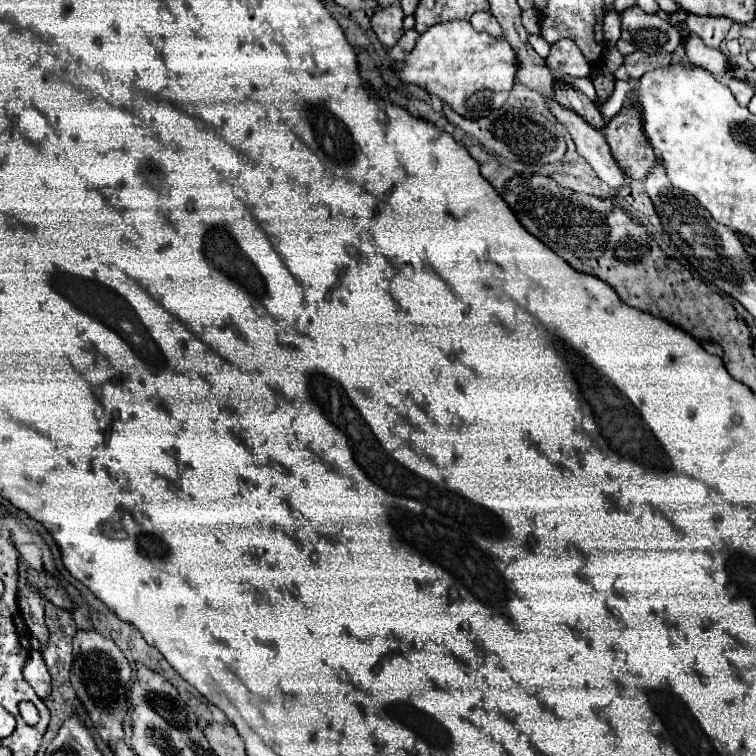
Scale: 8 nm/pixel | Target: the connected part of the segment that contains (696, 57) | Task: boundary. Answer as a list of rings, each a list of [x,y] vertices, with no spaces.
[[[690,34],[684,48],[686,48],[684,52],[686,52],[686,58],[690,64],[708,70],[718,80],[728,80],[730,62],[726,60],[726,56],[720,50],[712,50],[712,48],[704,46],[704,42],[696,34]]]

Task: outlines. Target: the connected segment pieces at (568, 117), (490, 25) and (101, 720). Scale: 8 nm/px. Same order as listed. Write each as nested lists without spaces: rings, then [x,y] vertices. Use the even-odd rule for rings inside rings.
[[[546,98],[546,104],[556,116],[556,120],[568,128],[578,148],[578,154],[588,160],[588,164],[594,168],[600,180],[612,188],[622,188],[626,184],[626,174],[624,170],[620,170],[616,158],[612,156],[604,134],[592,128],[588,122],[584,122],[584,118],[580,118],[576,112],[564,110],[554,98]]]
[[[476,12],[470,18],[470,24],[478,30],[478,32],[488,32],[492,36],[502,36],[502,28],[496,22],[496,18],[490,12]]]
[[[78,630],[72,638],[72,644],[74,644],[74,652],[72,652],[74,660],[72,660],[70,682],[80,702],[88,710],[94,726],[98,728],[106,744],[122,740],[124,738],[122,722],[124,718],[128,718],[126,692],[132,682],[132,670],[128,666],[128,660],[124,658],[122,650],[114,644],[114,640],[94,630]]]

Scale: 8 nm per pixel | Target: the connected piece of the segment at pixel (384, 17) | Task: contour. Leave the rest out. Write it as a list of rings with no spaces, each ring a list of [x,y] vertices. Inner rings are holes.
[[[390,6],[390,8],[378,8],[372,16],[372,28],[380,42],[388,48],[392,48],[400,36],[404,34],[404,12],[400,6]]]

